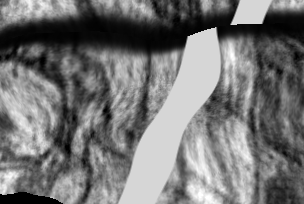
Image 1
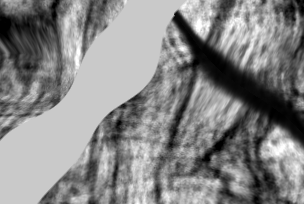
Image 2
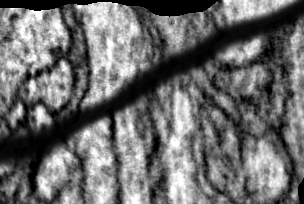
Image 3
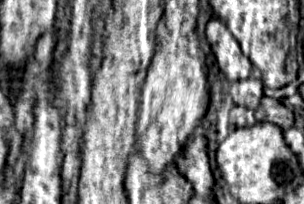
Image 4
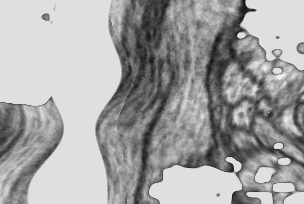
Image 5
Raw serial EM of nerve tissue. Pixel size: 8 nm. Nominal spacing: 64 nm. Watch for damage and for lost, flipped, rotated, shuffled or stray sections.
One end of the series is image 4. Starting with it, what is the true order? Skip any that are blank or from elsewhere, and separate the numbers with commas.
4, 2, 1, 5, 3

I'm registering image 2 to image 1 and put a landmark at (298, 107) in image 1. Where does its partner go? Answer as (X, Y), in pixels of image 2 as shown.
(6, 110)

